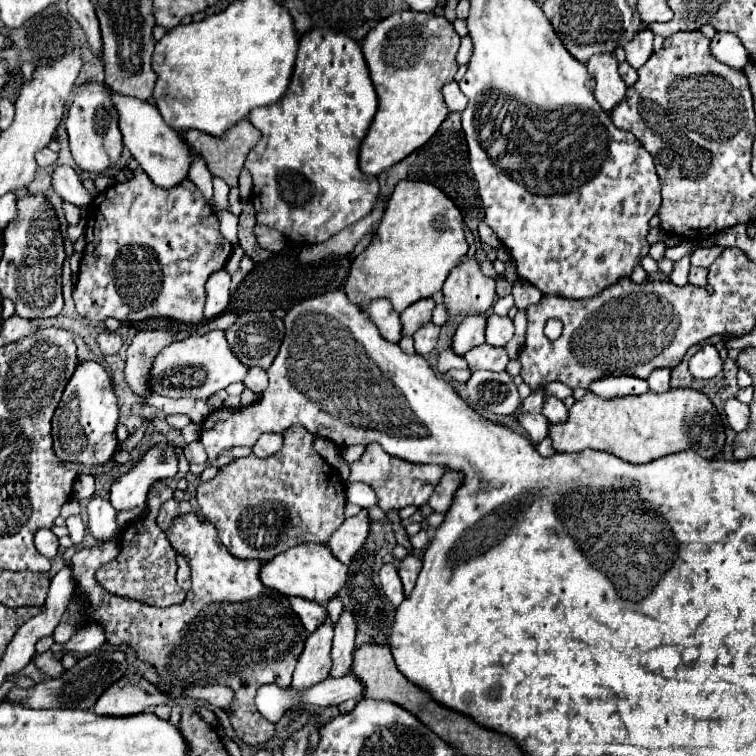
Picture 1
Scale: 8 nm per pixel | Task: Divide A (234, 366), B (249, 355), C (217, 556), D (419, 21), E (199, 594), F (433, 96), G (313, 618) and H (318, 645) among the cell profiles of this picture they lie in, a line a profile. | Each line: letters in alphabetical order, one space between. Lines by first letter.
A
B
C E
D F
G
H

